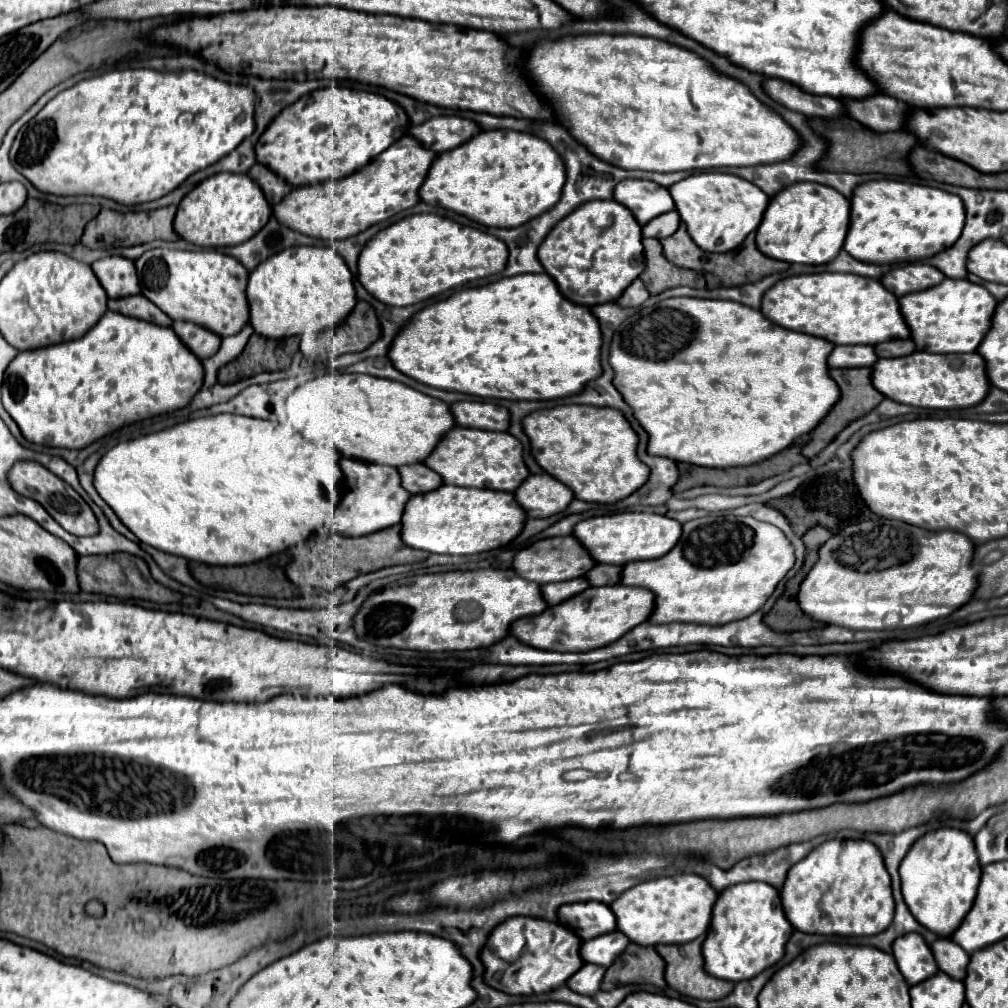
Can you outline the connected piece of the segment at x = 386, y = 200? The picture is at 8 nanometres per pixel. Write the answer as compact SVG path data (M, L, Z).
M403 136L391 144L381 156L375 156L367 166L341 180L327 180L321 184L299 186L289 190L289 196L273 206L273 216L287 228L325 240L345 240L371 224L383 222L397 212L403 212L419 202L419 188L435 160L435 152L423 148L415 138Z

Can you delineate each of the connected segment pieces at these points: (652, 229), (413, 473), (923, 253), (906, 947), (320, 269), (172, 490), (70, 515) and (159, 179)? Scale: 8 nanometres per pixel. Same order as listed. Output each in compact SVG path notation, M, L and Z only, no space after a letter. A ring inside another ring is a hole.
M673 210L673 212L667 212L667 214L659 216L659 218L653 218L649 224L645 224L643 226L643 236L661 240L661 238L667 238L667 236L675 234L677 228L679 228L679 224L681 224L681 218Z
M411 464L411 466L401 466L401 482L403 488L409 490L411 494L425 494L431 490L437 490L443 484L443 478L427 468L425 464Z
M869 180L859 184L851 198L851 224L845 238L845 250L855 260L869 264L899 264L931 258L955 244L965 224L965 208L957 194L941 188L895 182Z
M905 934L893 942L893 956L901 974L909 986L915 986L937 972L931 948L925 944L923 936Z
M297 246L273 254L249 274L247 300L255 332L279 340L339 326L353 310L357 296L353 274L337 252L321 246Z
M217 414L209 418L197 418L197 420L187 420L183 424L177 424L173 428L147 434L129 442L121 442L115 448L111 448L101 462L95 468L95 488L97 492L105 498L105 502L117 512L117 516L123 520L123 524L145 544L167 552L175 556L183 556L187 560L203 562L203 564L215 564L215 566L241 566L241 564L251 564L259 562L263 558L269 558L277 552L283 552L299 542L305 542L319 526L325 526L327 518L333 512L335 502L339 500L339 490L331 496L323 484L317 480L311 462L313 462L313 442L305 440L297 432L285 430L279 422L271 420L259 420L259 418L249 418L249 416L239 416L239 414Z
M17 462L9 472L9 482L21 496L29 496L37 500L45 510L71 534L77 536L95 536L99 532L99 522L91 510L91 506L59 476L49 472L45 466L37 462Z
M149 68L115 70L115 72L107 72L103 76L97 76L97 78L83 80L83 82L75 84L73 88L67 88L61 94L57 94L53 100L49 100L43 106L43 110L19 130L19 134L11 146L11 152L9 152L9 160L11 160L13 168L17 172L21 172L43 194L101 196L101 198L109 198L109 200L125 204L125 206L133 206L133 204L151 202L151 200L157 200L157 198L169 194L183 180L187 180L193 172L211 166L213 162L217 162L219 158L223 158L231 150L235 150L253 132L253 128L255 128L255 124L253 124L253 96L249 96L249 88L245 88L245 86L233 86L233 84L215 80L215 78L195 72L195 70L177 70L177 72L167 72L167 74L149 70Z

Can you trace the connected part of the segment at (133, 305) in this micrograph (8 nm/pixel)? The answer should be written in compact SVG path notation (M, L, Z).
M141 294L121 298L121 300L109 300L109 310L137 318L137 320L145 320L145 322L151 322L157 326L171 326L173 324L173 320L167 314L163 314L153 302L149 302Z

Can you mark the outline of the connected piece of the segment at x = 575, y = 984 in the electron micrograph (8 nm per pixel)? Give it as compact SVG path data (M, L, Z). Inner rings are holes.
M583 964L583 968L577 970L565 984L577 994L593 996L601 986L603 974L605 974L605 968L595 966L595 964Z

